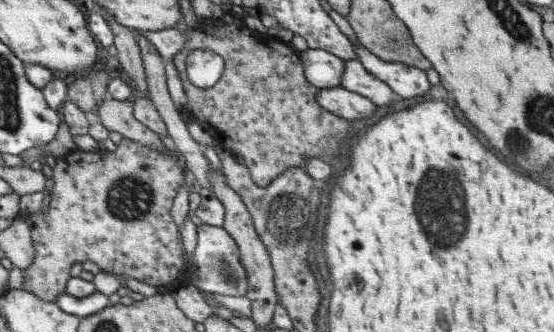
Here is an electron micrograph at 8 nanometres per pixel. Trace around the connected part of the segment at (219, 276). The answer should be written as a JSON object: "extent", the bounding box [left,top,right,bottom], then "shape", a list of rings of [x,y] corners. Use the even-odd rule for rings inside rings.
{"extent":[191,224,248,296],"shape":[[[199,224],[196,229],[196,246],[193,254],[191,284],[198,290],[217,295],[245,296],[248,288],[246,269],[240,264],[236,243],[222,228]]]}

